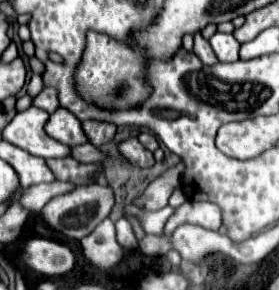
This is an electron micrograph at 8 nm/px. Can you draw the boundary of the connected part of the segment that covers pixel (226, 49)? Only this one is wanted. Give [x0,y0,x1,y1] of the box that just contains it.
[210,33,240,63]

